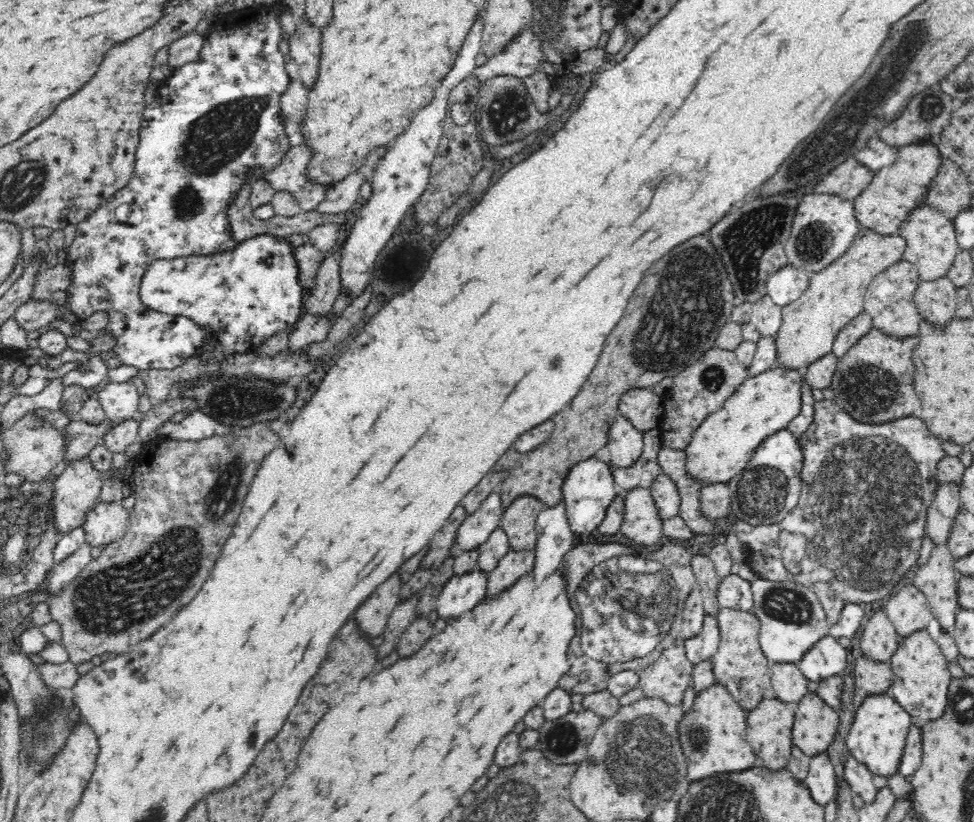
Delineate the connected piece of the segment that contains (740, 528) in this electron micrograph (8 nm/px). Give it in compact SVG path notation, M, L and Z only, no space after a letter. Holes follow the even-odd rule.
M834 400L816 401L812 424L798 436L804 455L798 504L776 524L752 526L735 518L730 521L731 531L742 545L748 546L750 560L747 563L760 579L792 581L806 588L828 584L845 603L879 607L890 598L894 588L902 584L906 573L916 567L920 546L926 536L927 510L940 484L937 480L938 462L947 456L942 442L928 430L920 416L866 424L850 417ZM783 531L803 534L808 540L798 575L790 574L784 568L778 541Z

